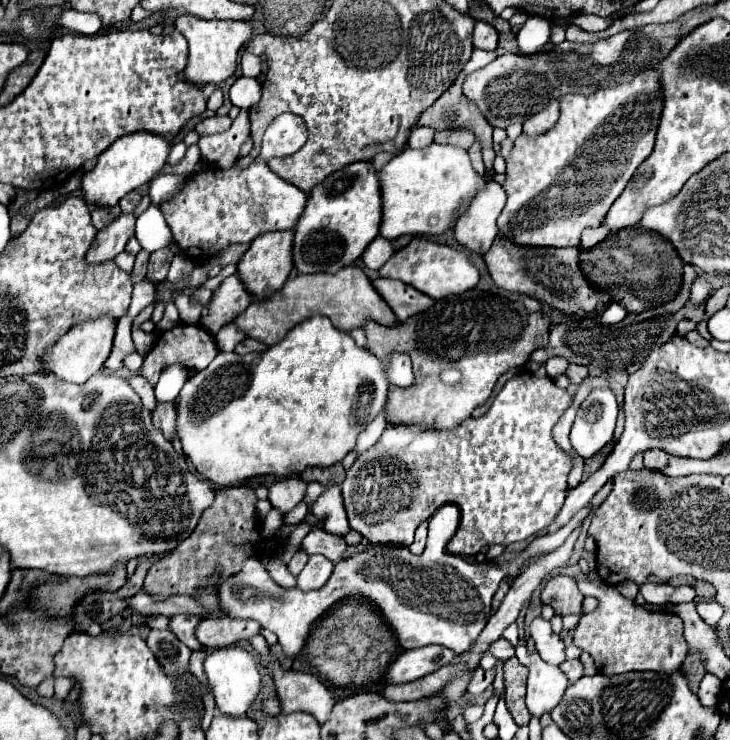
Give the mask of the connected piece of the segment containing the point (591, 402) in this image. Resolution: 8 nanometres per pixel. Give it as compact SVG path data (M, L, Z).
M596 389L584 399L576 413L570 441L576 453L584 459L596 455L606 443L612 441L618 417L618 403L612 389Z

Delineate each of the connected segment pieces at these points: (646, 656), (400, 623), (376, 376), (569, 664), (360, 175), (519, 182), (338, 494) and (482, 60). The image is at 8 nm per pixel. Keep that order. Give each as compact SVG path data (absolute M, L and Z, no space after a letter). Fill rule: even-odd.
M580 581L580 591L598 599L598 607L582 615L574 629L574 643L590 653L600 673L612 677L628 671L660 671L674 673L688 655L688 645L682 635L682 619L677 615L653 611L638 606L634 599L622 597L616 587L598 585L594 581Z
M444 505L430 519L428 545L422 555L412 555L406 547L398 545L370 545L366 551L340 561L334 567L328 583L316 591L280 587L278 583L274 583L260 559L252 557L244 563L244 569L238 575L226 579L220 585L220 607L232 619L258 621L264 629L278 635L278 643L282 645L284 655L298 655L306 645L312 625L330 607L342 603L344 599L348 601L364 597L378 607L386 625L392 629L404 649L416 649L436 643L460 655L474 643L474 639L480 635L486 621L490 619L490 603L500 581L504 577L516 577L520 567L528 565L536 555L546 555L548 551L562 547L568 535L584 519L590 517L590 511L592 505L580 509L564 527L560 527L560 531L536 537L522 553L518 553L510 561L504 561L502 565L474 565L458 555L446 553L446 543L452 539L458 527L458 509L454 505Z
M316 315L296 325L284 341L264 353L248 353L244 357L220 353L204 371L192 375L180 391L180 399L176 399L176 433L184 455L196 471L218 487L230 487L256 475L300 475L308 467L340 463L354 449L356 435L382 411L388 385L410 387L412 381L412 365L406 355L390 355L386 369L370 351L358 347L348 333L332 327L326 317Z
M564 661L562 665L560 665L560 669L566 673L566 677L574 683L574 681L578 681L582 675L584 675L584 667L582 667L582 661Z
M352 163L332 175L308 193L308 207L300 215L300 223L292 227L294 245L292 261L298 275L336 273L352 265L378 235L382 221L382 197L376 171L370 163ZM304 247L304 253L302 253Z
M648 69L638 73L630 83L604 87L588 97L564 95L560 103L562 113L552 131L538 135L538 139L528 139L528 135L522 133L514 141L512 153L506 157L506 181L502 187L508 199L498 217L498 233L524 247L578 247L580 233L586 227L600 227L614 199L624 191L638 165L654 149L664 109L660 73Z
M328 485L326 493L312 505L312 513L320 519L324 531L332 535L346 535L350 531L340 485Z
M474 49L474 53L472 53L472 57L470 57L470 61L466 63L466 67L464 67L464 73L472 73L472 71L476 71L476 69L482 69L484 65L488 65L490 61L494 61L498 55L496 55L496 51L486 51L486 49Z

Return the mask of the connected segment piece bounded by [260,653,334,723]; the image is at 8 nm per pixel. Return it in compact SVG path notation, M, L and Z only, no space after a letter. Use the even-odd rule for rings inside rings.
M272 653L266 659L260 659L260 665L272 673L284 713L306 711L314 715L318 723L328 719L334 707L334 699L318 677L300 671L284 671Z

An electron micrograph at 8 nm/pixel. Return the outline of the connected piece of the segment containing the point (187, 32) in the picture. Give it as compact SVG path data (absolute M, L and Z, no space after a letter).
M182 15L176 19L174 25L190 45L190 57L184 75L190 83L196 85L206 85L206 83L220 85L222 81L232 77L238 67L238 51L252 37L250 21L204 21L196 19L194 15Z

